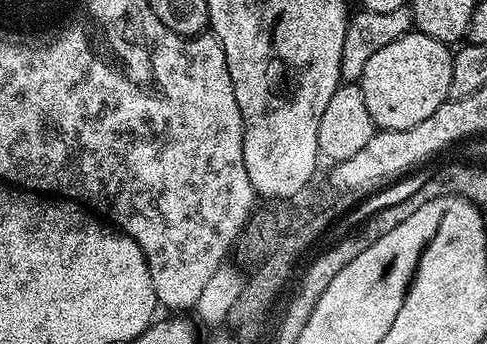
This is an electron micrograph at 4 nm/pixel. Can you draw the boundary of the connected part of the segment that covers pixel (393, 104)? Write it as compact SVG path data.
M415 30L390 42L390 46L382 46L382 50L366 62L358 81L362 98L366 98L366 110L370 110L377 129L410 130L410 126L418 126L422 118L430 118L430 114L449 99L453 55L449 45Z

